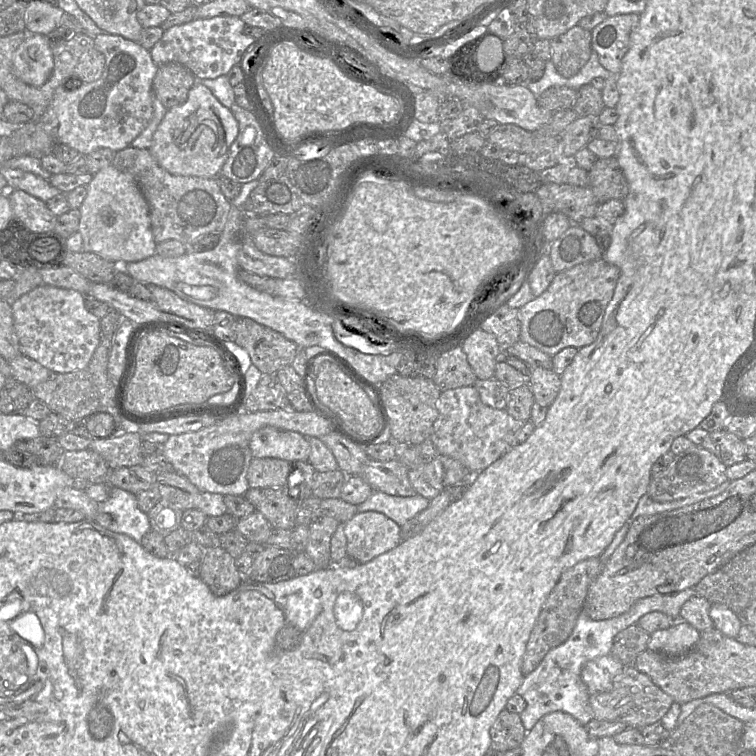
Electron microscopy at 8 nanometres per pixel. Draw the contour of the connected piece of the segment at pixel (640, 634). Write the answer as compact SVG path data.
M633 624L620 631L613 640L611 655L626 665L633 665L636 657L647 649L650 634Z

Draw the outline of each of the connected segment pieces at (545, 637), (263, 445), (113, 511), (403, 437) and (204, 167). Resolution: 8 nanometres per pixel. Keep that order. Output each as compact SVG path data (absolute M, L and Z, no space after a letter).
M592 557L578 562L562 573L559 581L544 602L528 639L521 666L524 676L535 670L551 649L563 644L572 634L577 619L584 607L588 588L601 571L602 563L600 558Z
M265 426L256 430L250 440L255 458L280 458L289 462L306 461L310 454L308 437L291 430Z
M111 487L107 500L98 503L98 512L109 513L112 516L113 522L108 529L125 534L137 543L151 530L148 514L138 507L136 495L124 489Z
M395 373L379 387L392 440L419 445L430 438L432 426L438 417L437 401L441 394L433 380L424 376L404 377Z
M197 80L189 90L186 101L167 110L154 133L149 150L159 165L172 174L214 178L220 174L238 132L239 124L230 108L224 106L208 87Z

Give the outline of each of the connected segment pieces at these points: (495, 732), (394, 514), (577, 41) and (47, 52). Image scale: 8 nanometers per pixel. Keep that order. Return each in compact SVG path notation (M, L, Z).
M505 708L500 712L489 732L490 748L502 753L519 747L527 733L520 715Z
M373 491L366 501L357 505L357 511L359 513L367 510L378 511L402 526L426 509L429 502L427 498L419 494L406 497Z
M577 25L550 40L551 61L561 76L571 78L585 66L592 52L591 40L591 31Z
M31 34L13 53L13 74L30 86L44 85L53 69L52 44L47 35Z

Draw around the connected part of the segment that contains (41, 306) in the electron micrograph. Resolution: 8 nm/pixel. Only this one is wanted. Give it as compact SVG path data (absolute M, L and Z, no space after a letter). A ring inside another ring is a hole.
M42 284L11 302L13 327L21 355L35 360L51 373L70 373L87 369L100 342L100 319L85 307L86 296L72 289Z

